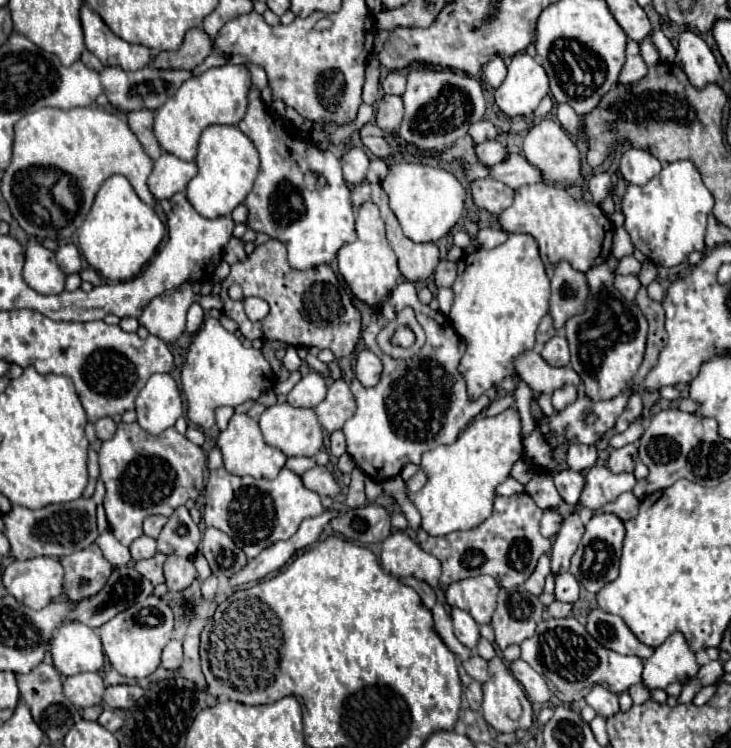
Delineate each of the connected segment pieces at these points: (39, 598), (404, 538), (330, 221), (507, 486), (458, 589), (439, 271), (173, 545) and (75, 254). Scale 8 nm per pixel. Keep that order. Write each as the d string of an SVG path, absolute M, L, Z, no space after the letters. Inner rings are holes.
M32 558L14 560L2 574L2 582L14 598L22 604L40 610L48 602L56 600L62 588L64 568L58 558Z
M392 532L382 542L382 568L392 576L414 576L428 582L430 586L438 584L440 562L426 554L406 532Z
M256 88L250 90L248 96L248 112L244 120L238 124L238 128L252 140L260 154L260 172L254 182L252 192L246 198L246 206L250 210L248 214L248 226L256 232L264 232L270 238L276 238L286 244L288 248L288 262L296 270L308 270L320 264L330 264L336 258L336 252L344 246L356 240L354 230L354 208L350 204L350 188L346 186L340 170L340 160L334 152L326 150L320 152L312 142L302 142L286 130L286 124L278 120L260 100L260 92Z
M508 476L498 488L496 488L496 494L498 496L512 496L512 494L518 494L518 492L524 492L524 486L520 482L516 482L512 476Z
M492 576L464 578L448 586L446 600L450 606L466 610L476 624L488 624L498 596L498 584Z
M442 260L436 270L434 270L434 282L436 282L436 288L450 288L454 284L454 278L456 278L456 264L454 262L448 262L448 260Z
M180 506L170 516L168 524L162 528L156 542L158 542L158 552L162 552L166 556L176 554L176 556L192 558L198 550L200 540L202 540L202 534L200 534L198 526L190 518L188 510L184 506Z
M62 244L56 250L56 262L60 266L60 270L70 276L70 274L78 274L82 268L82 260L80 260L80 252L74 244Z

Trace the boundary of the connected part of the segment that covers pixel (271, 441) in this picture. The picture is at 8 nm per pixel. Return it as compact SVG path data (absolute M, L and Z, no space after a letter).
M288 402L286 404L274 404L260 416L260 430L264 436L264 442L272 448L278 448L288 458L292 456L314 456L322 448L322 426L310 408L294 408Z

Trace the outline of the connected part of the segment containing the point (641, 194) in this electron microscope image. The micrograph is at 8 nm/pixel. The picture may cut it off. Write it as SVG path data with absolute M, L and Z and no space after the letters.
M690 160L664 164L662 172L644 186L630 184L622 198L622 212L626 216L626 232L634 246L648 256L656 266L672 268L688 260L688 254L706 250L706 218L712 212L714 198L704 186L696 166Z

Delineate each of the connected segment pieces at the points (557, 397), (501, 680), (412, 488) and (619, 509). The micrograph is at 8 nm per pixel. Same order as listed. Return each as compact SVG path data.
M562 386L560 390L556 390L552 394L552 404L554 408L560 412L562 408L566 408L568 404L572 404L576 400L576 388L574 386Z
M494 656L492 660L488 660L488 672L490 672L490 680L486 684L482 684L484 690L484 700L482 700L482 712L486 722L496 730L496 732L516 732L516 730L528 730L532 726L534 720L534 712L532 712L532 704L524 694L524 688L518 680L514 680L514 676L510 674L510 670L504 666L502 658Z
M418 470L418 474L414 474L406 484L408 484L408 492L410 494L416 494L424 484L426 484L426 480L428 480L428 476L422 472L422 470Z
M626 492L626 494L620 494L614 502L604 504L600 510L594 510L594 514L596 512L614 512L626 522L638 514L638 506L640 506L640 500L632 492Z

